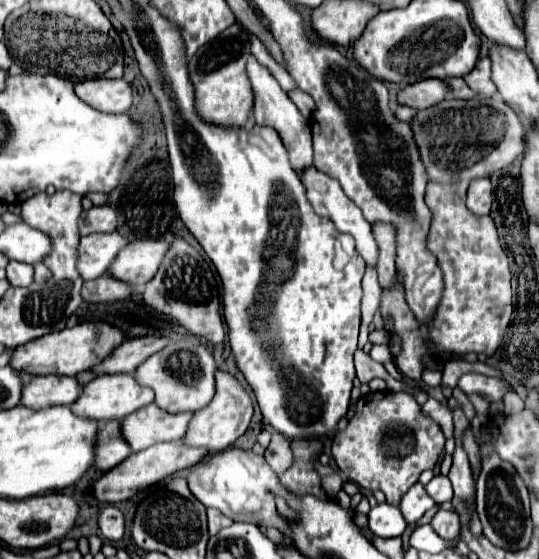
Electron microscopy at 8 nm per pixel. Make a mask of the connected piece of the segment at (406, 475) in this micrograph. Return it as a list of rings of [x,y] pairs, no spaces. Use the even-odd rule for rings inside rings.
[[[383,390],[383,392],[369,392],[359,398],[359,402],[355,404],[355,416],[349,420],[343,432],[335,434],[331,452],[345,480],[355,482],[359,488],[369,492],[381,490],[391,506],[399,506],[401,496],[419,480],[419,474],[423,470],[435,468],[439,454],[443,452],[443,444],[445,436],[439,424],[421,412],[421,406],[415,402],[413,396],[409,396],[407,392]]]

